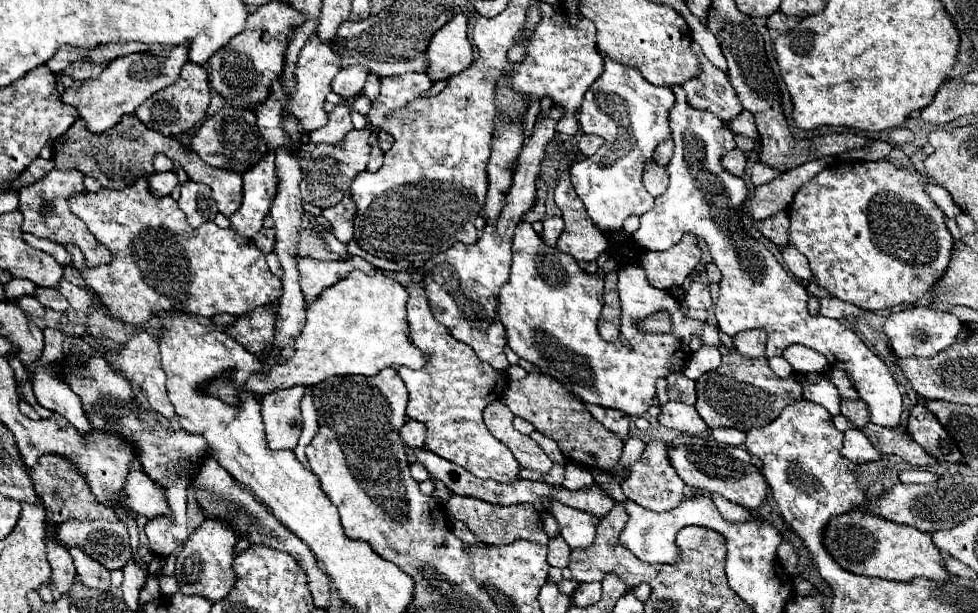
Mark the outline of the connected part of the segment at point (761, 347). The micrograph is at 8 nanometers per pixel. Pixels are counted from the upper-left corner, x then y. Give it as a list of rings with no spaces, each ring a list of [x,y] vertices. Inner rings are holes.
[[[749,329],[743,331],[741,335],[737,333],[733,337],[733,345],[741,355],[747,357],[763,357],[765,355],[765,343],[767,343],[767,333],[761,329]]]

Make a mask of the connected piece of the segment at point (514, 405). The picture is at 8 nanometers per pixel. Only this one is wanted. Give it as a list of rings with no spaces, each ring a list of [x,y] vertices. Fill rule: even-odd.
[[[529,373],[521,381],[509,381],[503,393],[503,403],[513,411],[513,415],[523,417],[525,421],[533,423],[537,431],[555,439],[563,455],[577,465],[583,467],[599,467],[599,469],[613,469],[621,457],[623,443],[615,433],[605,429],[581,401],[577,401],[559,381],[549,375]]]

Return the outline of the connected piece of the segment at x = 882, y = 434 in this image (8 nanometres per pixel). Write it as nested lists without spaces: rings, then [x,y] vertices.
[[[869,423],[863,433],[867,435],[867,439],[881,453],[895,453],[895,455],[899,455],[903,461],[907,461],[911,465],[935,465],[937,463],[933,457],[929,457],[927,451],[923,451],[911,439],[911,435],[903,427],[891,427],[891,429],[887,429],[887,427]]]

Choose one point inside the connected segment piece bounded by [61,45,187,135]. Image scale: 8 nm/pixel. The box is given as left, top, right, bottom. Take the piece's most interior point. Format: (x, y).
(129, 81)

